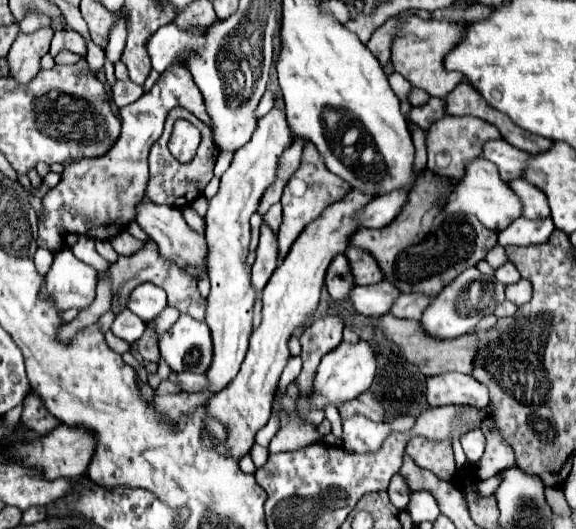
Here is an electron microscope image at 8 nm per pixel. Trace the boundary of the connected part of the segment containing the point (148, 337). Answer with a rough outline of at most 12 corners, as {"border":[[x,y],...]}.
{"border":[[151,323],[133,351],[147,359],[159,359],[159,347],[151,331]]}

